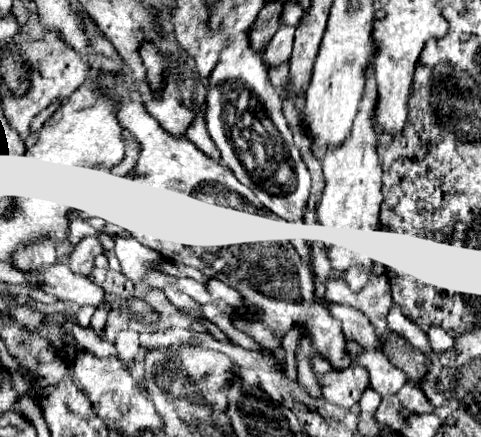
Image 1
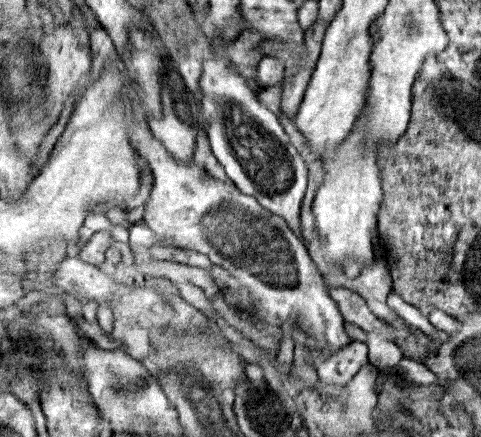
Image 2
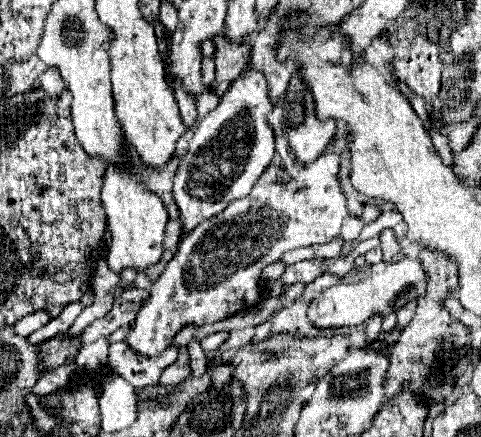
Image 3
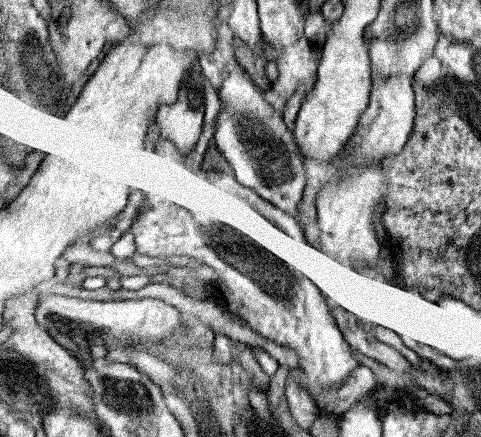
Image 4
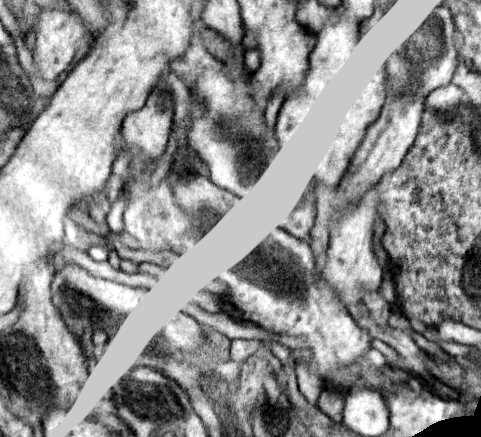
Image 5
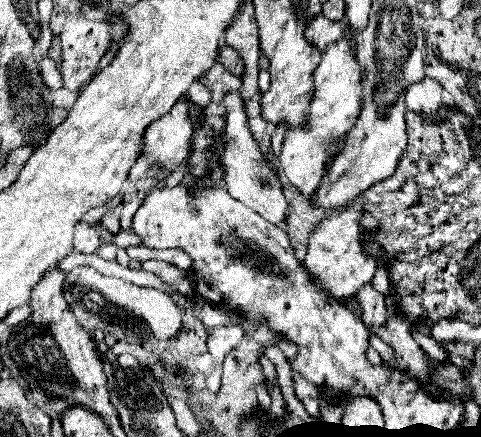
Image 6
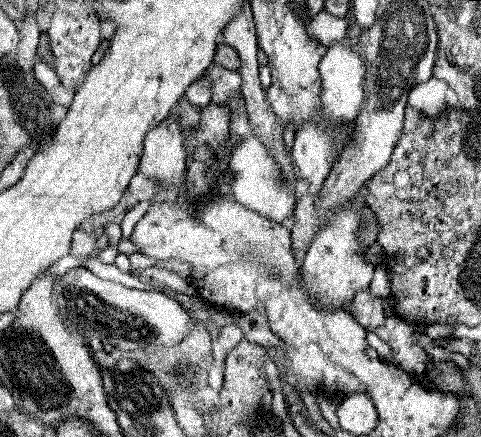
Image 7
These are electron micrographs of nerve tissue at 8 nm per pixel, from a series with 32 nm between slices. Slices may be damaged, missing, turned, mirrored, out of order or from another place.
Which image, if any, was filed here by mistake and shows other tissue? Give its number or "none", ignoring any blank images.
none

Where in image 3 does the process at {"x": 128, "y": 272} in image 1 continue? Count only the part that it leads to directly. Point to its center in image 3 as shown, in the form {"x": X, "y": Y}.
{"x": 350, "y": 231}

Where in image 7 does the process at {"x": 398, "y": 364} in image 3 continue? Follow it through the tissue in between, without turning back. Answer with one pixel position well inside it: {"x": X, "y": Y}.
{"x": 54, "y": 372}

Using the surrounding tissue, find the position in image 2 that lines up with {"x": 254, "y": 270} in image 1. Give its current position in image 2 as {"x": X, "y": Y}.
{"x": 256, "y": 255}

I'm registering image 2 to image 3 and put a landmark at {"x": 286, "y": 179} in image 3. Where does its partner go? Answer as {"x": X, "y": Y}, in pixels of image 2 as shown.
{"x": 205, "y": 181}

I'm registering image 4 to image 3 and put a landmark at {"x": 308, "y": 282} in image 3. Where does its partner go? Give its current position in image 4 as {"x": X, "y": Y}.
{"x": 176, "y": 287}

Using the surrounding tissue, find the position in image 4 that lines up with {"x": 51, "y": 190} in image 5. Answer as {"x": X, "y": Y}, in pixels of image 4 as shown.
{"x": 52, "y": 232}

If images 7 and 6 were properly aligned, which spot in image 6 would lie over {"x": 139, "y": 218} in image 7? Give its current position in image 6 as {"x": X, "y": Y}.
{"x": 137, "y": 209}

